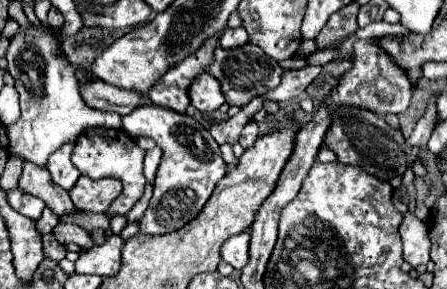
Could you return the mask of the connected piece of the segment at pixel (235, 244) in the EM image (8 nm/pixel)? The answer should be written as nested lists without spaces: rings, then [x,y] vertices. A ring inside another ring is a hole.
[[[241,232],[237,236],[227,238],[225,244],[221,246],[223,262],[227,262],[233,268],[241,270],[247,264],[247,258],[249,258],[249,242],[251,242],[249,232]]]

